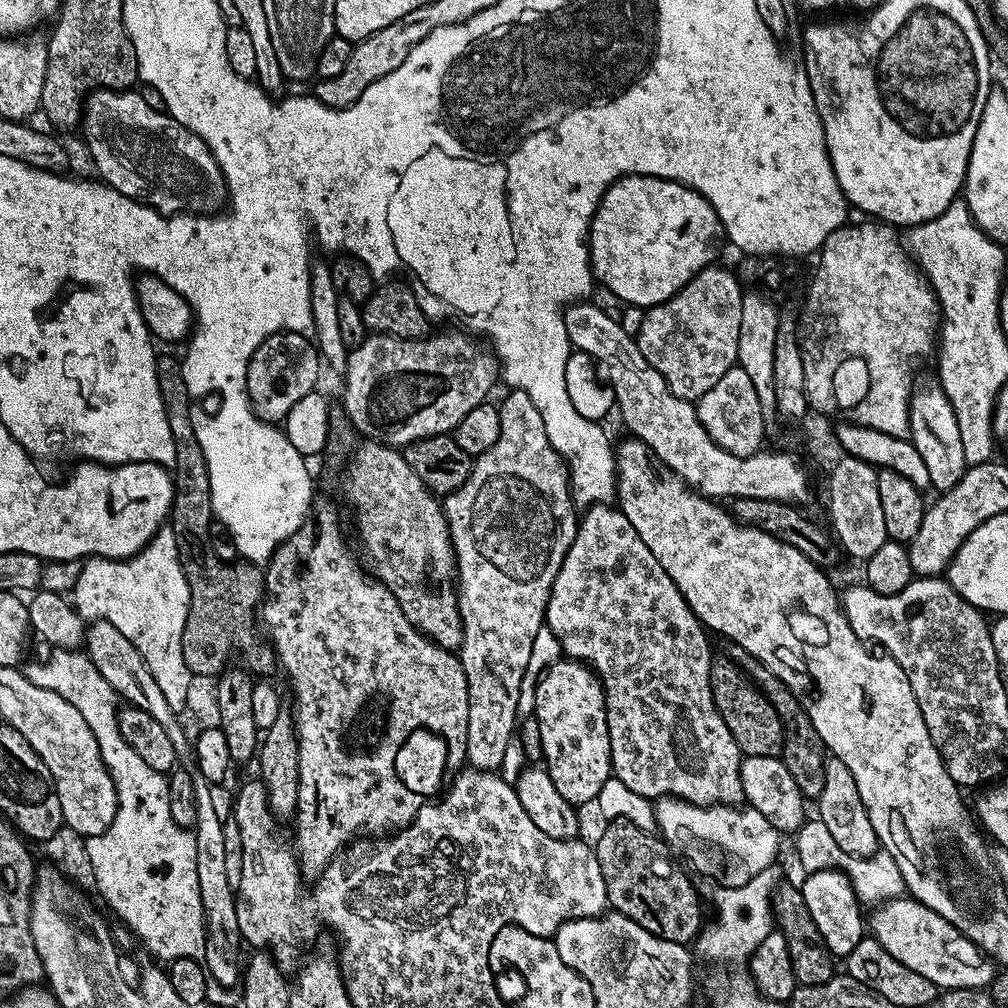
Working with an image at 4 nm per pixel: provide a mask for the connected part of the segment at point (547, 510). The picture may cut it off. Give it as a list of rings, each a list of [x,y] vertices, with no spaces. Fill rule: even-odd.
[[[515,390],[507,393],[504,401],[499,401],[500,417],[502,418],[502,434],[498,434],[498,442],[486,450],[486,454],[475,457],[472,473],[464,485],[456,492],[443,497],[444,516],[448,519],[448,529],[452,535],[452,548],[456,551],[455,575],[460,575],[460,592],[458,588],[458,603],[462,618],[462,646],[458,649],[460,664],[464,668],[468,682],[468,729],[466,730],[466,760],[471,767],[479,772],[495,773],[506,758],[506,750],[514,743],[514,733],[518,728],[518,713],[520,710],[520,691],[522,678],[526,674],[526,666],[530,662],[530,650],[534,646],[534,638],[540,628],[545,627],[548,599],[552,593],[554,580],[570,546],[576,537],[578,527],[577,505],[572,498],[572,490],[568,483],[568,465],[554,450],[550,438],[546,434],[546,426],[542,422],[542,414],[538,414],[538,406],[524,392]]]

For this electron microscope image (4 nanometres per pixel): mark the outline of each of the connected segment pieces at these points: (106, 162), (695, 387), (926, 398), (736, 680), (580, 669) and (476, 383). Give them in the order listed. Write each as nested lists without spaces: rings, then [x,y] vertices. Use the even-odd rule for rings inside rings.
[[[102,88],[89,92],[82,104],[82,129],[88,152],[96,163],[99,179],[139,204],[149,204],[155,212],[167,217],[177,214],[212,214],[226,200],[224,175],[208,144],[167,111],[158,110],[140,96],[139,91],[112,92]]]
[[[709,266],[697,272],[686,286],[682,286],[679,292],[675,292],[668,300],[654,307],[647,309],[643,313],[644,321],[640,324],[640,336],[635,337],[635,342],[640,348],[640,353],[662,374],[666,386],[683,400],[697,401],[726,370],[730,370],[736,363],[738,354],[738,334],[742,326],[742,302],[745,293],[742,289],[741,281],[735,271],[727,272],[724,268]]]
[[[932,382],[925,388],[917,387],[913,391],[912,399],[908,402],[908,436],[930,474],[932,488],[942,493],[958,486],[969,465],[962,450],[962,438],[958,435],[958,418],[954,418],[954,410],[939,383]]]
[[[720,654],[710,666],[710,686],[716,709],[744,756],[780,756],[784,751],[784,727],[770,702],[755,684],[749,682],[740,667]]]
[[[561,658],[551,664],[536,686],[534,716],[538,722],[538,730],[542,730],[543,763],[554,786],[558,786],[558,794],[562,794],[562,798],[566,798],[566,802],[571,804],[591,805],[602,786],[613,775],[608,733],[608,701],[604,699],[604,685],[600,683],[595,671],[571,658]]]
[[[440,332],[429,334],[418,340],[397,340],[394,336],[385,336],[383,334],[365,335],[363,342],[357,348],[351,349],[348,354],[348,364],[343,370],[342,379],[344,379],[344,409],[343,415],[346,417],[349,425],[353,424],[364,440],[375,440],[377,444],[391,444],[393,446],[403,446],[412,444],[415,440],[421,440],[427,436],[443,436],[451,433],[452,429],[474,410],[474,406],[485,403],[489,399],[488,391],[492,388],[492,383],[498,380],[498,361],[491,351],[479,348],[475,344],[477,341],[471,335],[460,332]]]

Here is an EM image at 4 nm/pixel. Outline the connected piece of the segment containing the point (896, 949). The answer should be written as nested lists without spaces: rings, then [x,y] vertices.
[[[897,898],[881,903],[877,908],[880,909],[870,916],[871,935],[886,951],[894,954],[894,958],[898,958],[898,962],[902,962],[902,966],[910,966],[910,970],[914,970],[914,974],[922,974],[922,978],[930,978],[930,982],[934,982],[937,989],[987,989],[996,979],[997,965],[985,956],[984,951],[977,944],[970,942],[970,938],[966,938],[953,924],[946,922],[946,918],[942,918],[942,914],[934,914],[934,910],[930,910],[926,905],[918,903],[913,898]]]

